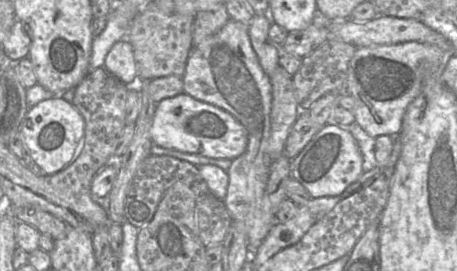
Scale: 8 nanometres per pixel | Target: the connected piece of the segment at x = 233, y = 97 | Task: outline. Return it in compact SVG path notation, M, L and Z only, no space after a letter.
M229 19L217 33L194 45L182 79L185 94L230 113L247 131L248 143L245 152L233 159L227 170L229 184L224 204L233 221L242 221L245 224L251 255L278 222L276 215L266 212L263 207L273 162L267 154L271 130L272 85L251 45L248 27Z

